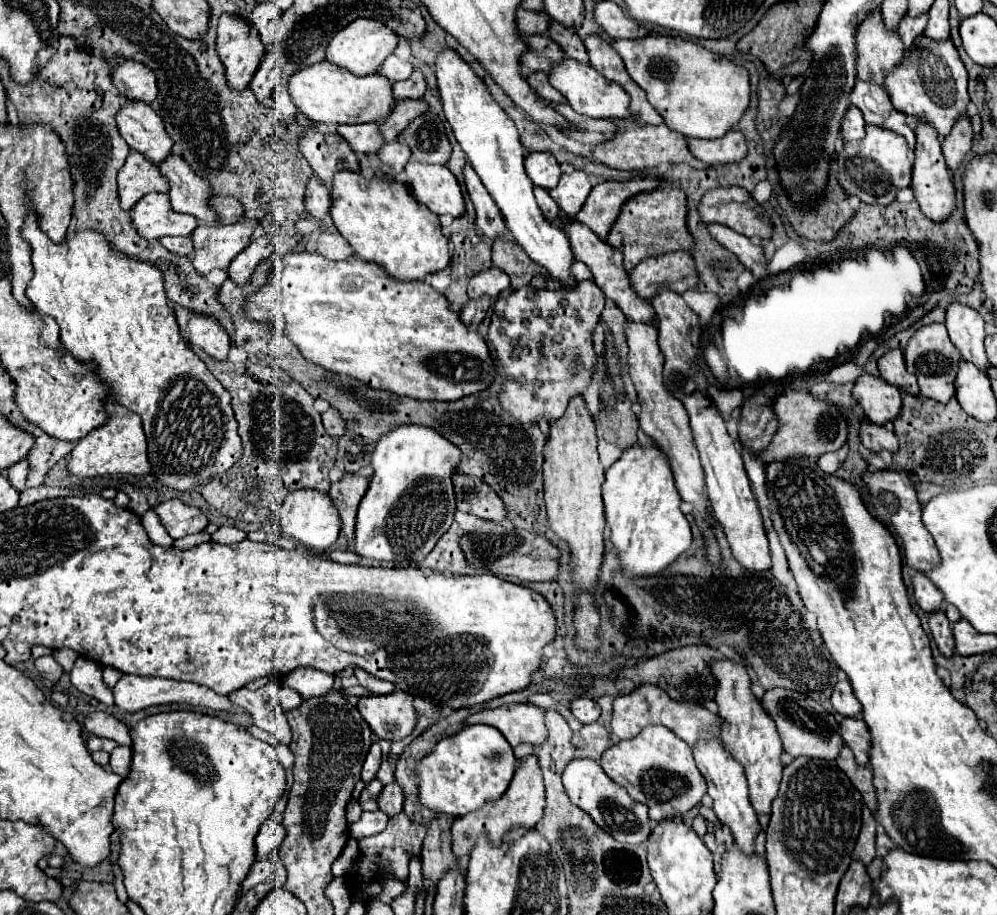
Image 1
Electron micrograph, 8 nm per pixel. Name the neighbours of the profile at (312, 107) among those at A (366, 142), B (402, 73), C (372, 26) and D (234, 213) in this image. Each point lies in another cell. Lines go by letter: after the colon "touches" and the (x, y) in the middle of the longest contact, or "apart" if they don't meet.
A: touches (358, 123)
B: touches (385, 77)
C: touches (349, 70)
D: apart

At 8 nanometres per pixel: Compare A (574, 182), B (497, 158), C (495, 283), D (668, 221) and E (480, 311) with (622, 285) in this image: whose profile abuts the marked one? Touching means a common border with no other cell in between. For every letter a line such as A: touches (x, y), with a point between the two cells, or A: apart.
A: touches (566, 213)
B: touches (567, 239)
C: apart
D: touches (621, 251)
E: apart

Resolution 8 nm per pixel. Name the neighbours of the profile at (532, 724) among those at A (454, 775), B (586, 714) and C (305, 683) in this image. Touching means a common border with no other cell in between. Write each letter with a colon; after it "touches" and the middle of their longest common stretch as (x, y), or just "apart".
A: touches (494, 728)
B: apart
C: apart

